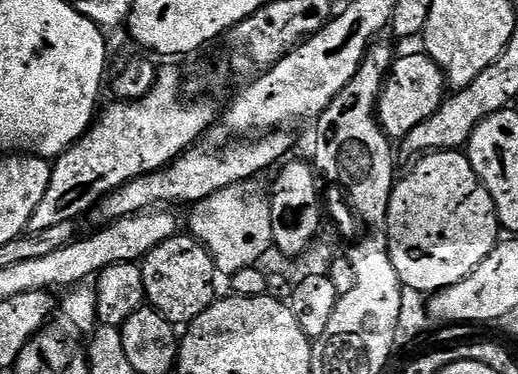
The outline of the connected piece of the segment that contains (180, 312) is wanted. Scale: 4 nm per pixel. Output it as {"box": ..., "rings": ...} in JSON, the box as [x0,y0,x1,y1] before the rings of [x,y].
{"box":[141,234,219,325],"rings":[[[192,234],[172,235],[163,245],[151,249],[141,260],[143,285],[148,306],[154,307],[163,318],[174,325],[188,325],[199,318],[215,301],[213,282],[219,279],[213,255]]]}

